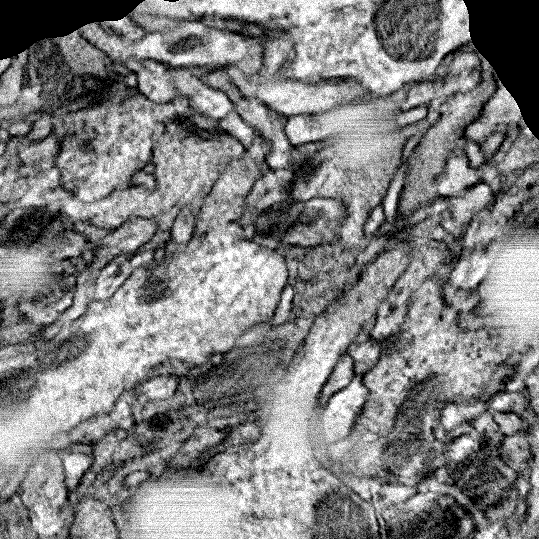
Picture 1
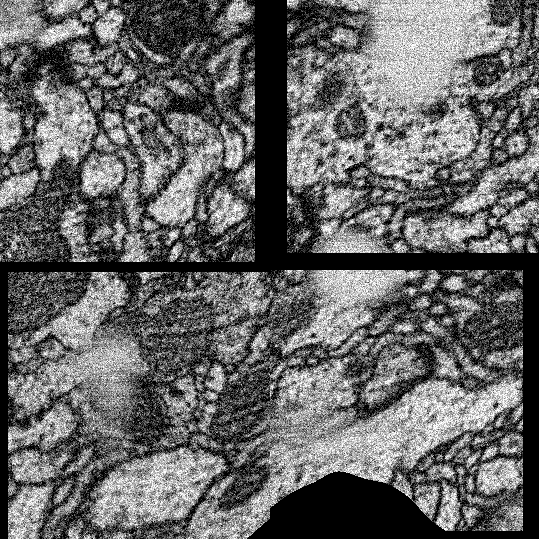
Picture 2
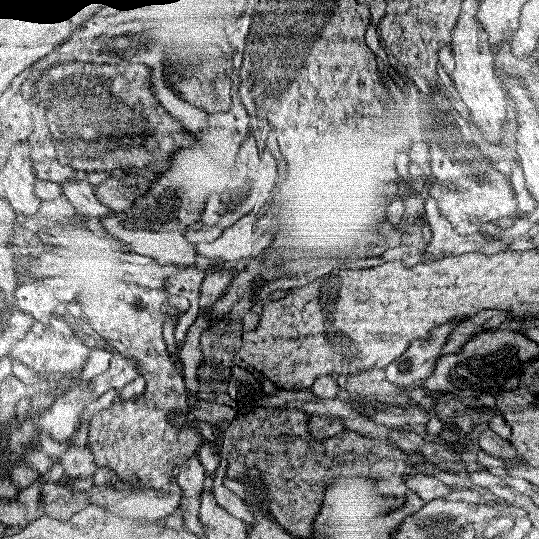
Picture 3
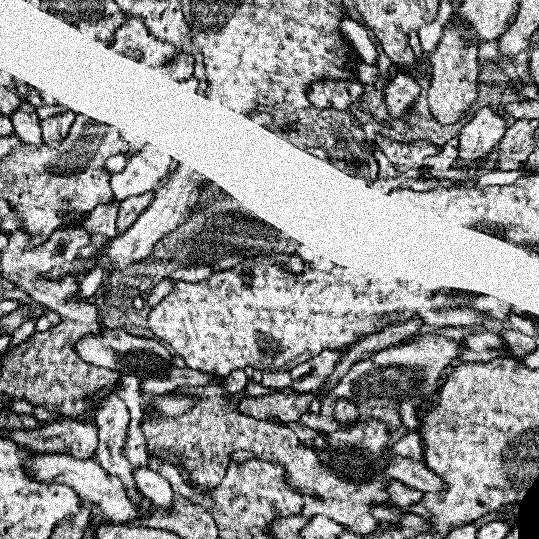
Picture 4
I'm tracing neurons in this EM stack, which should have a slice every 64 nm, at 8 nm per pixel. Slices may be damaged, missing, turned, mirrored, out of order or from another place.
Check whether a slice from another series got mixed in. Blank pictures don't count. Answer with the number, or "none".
2

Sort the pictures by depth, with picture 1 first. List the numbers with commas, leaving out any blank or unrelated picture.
1, 4, 3

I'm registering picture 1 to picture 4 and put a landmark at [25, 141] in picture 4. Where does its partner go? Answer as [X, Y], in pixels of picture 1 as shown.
[469, 397]

